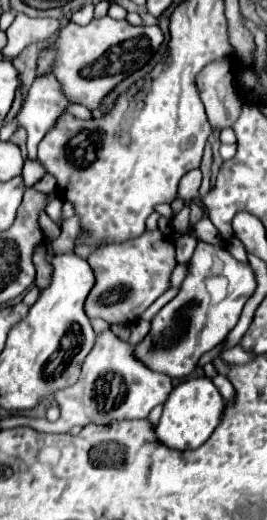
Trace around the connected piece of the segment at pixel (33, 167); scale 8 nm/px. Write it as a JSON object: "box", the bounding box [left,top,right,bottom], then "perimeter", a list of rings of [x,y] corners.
{"box":[24,160,46,186],"perimeter":[[[26,160],[24,162],[24,184],[32,186],[36,180],[40,180],[46,174],[46,170],[42,170],[42,166],[38,164],[38,160]]]}

